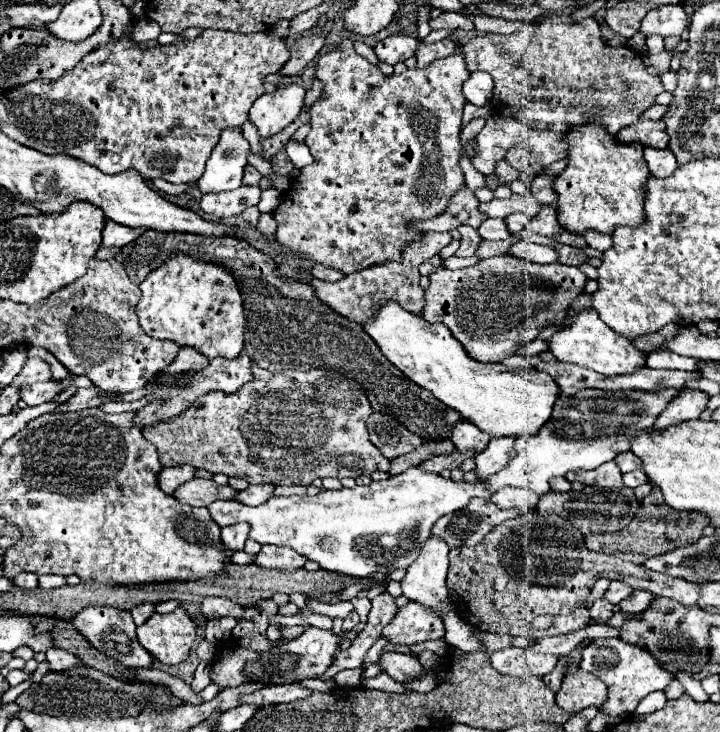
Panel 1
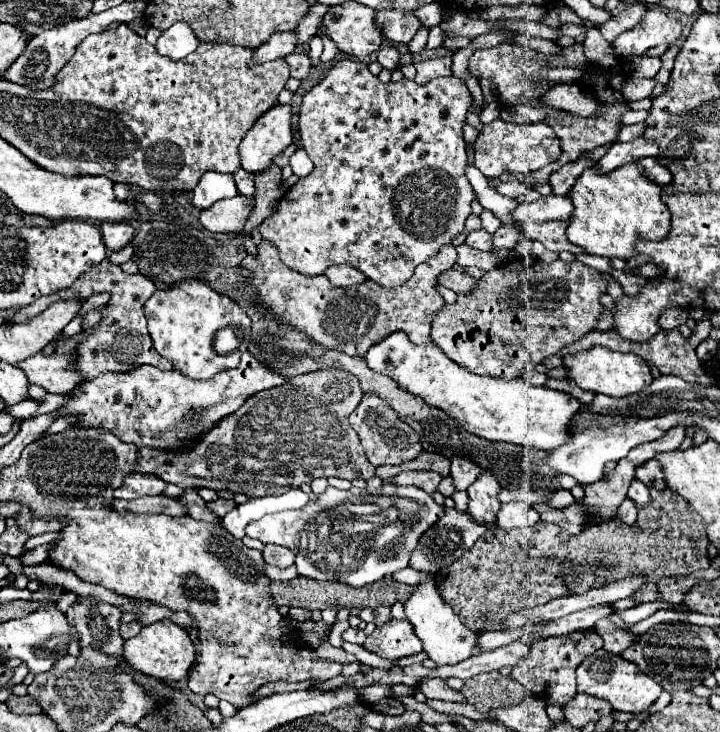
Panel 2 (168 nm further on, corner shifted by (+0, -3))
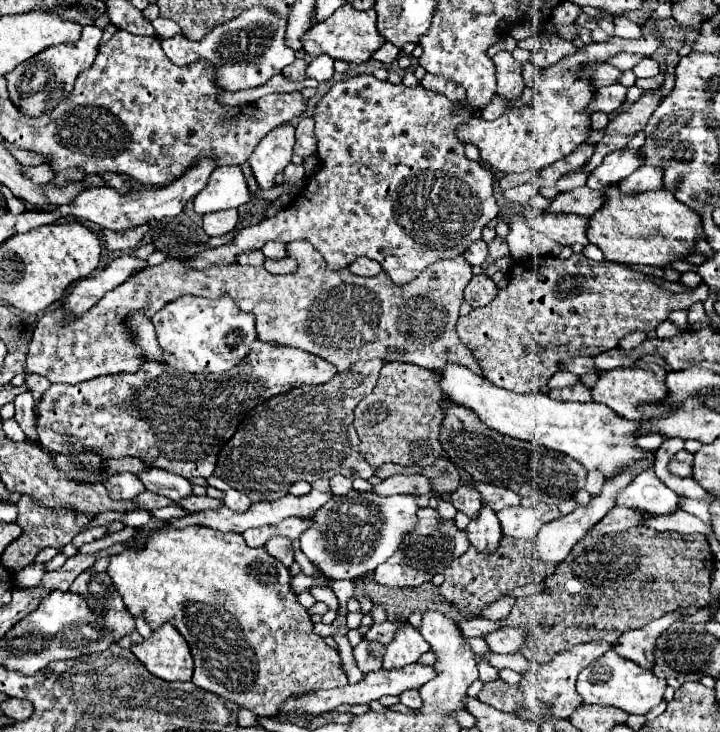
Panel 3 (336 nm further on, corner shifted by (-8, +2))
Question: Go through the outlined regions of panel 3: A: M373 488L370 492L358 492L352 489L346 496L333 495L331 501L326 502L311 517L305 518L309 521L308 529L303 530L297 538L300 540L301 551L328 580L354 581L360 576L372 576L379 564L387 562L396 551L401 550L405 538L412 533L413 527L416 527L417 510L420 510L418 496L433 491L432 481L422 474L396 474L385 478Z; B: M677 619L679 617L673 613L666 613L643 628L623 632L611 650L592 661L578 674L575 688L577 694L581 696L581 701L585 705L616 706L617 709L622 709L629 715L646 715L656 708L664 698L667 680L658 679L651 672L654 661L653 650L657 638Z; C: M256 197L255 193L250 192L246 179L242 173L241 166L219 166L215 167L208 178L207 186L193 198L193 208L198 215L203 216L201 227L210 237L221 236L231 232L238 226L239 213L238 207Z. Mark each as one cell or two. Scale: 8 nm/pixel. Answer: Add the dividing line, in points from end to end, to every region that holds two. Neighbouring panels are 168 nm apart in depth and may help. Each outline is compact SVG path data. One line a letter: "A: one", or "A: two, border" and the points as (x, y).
A: two, border (372, 490), (380, 495), (394, 493), (416, 493), (418, 495)
B: two, border (611, 650), (631, 661), (650, 669)
C: two, border (236, 208), (211, 211), (203, 216)

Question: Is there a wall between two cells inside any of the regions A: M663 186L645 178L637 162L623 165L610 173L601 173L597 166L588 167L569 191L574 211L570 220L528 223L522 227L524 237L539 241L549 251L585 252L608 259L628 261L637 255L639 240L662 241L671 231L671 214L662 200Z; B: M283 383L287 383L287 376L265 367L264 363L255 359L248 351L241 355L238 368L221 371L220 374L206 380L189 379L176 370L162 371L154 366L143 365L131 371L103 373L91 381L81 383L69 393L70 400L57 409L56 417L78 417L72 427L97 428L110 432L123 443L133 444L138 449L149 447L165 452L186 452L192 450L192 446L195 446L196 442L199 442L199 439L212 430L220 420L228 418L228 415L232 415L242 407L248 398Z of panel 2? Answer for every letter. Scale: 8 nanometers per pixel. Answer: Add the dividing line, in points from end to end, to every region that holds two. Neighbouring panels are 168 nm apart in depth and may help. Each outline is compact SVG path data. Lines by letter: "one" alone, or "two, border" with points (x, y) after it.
A: two, border (569, 220), (568, 226), (564, 231), (566, 238), (583, 251)
B: one

